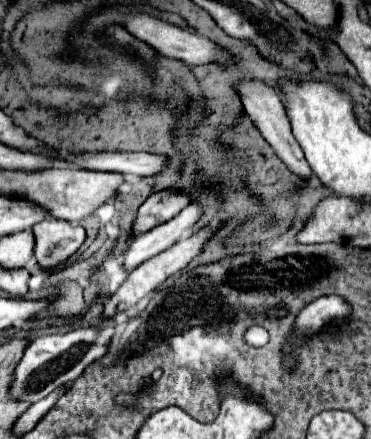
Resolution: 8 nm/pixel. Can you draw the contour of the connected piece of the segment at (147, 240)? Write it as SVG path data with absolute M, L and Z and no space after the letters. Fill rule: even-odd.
M193 202L187 208L183 208L173 220L155 226L151 232L145 232L143 236L137 236L131 242L129 250L125 252L125 266L137 268L145 260L171 248L177 240L191 234L191 228L201 220L201 216L203 216L203 206Z

